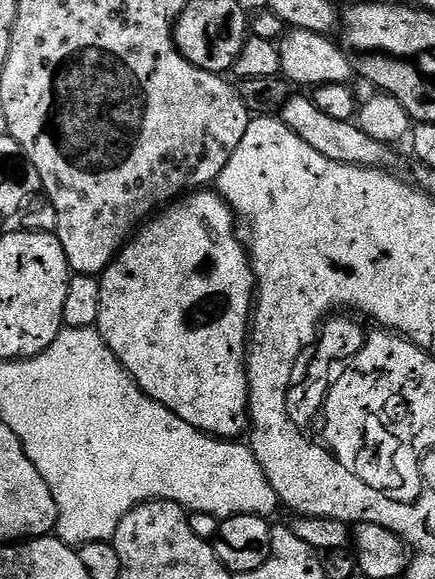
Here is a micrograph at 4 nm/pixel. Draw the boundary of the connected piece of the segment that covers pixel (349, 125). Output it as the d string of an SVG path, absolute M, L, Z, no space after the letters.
M293 94L282 108L280 119L289 127L291 133L299 135L304 143L319 151L324 159L332 159L345 165L360 165L364 169L390 167L394 161L395 150L391 146L376 143L376 139L368 139L368 135L364 135L364 131L360 131L360 127L353 120L332 119L325 115L307 94Z

